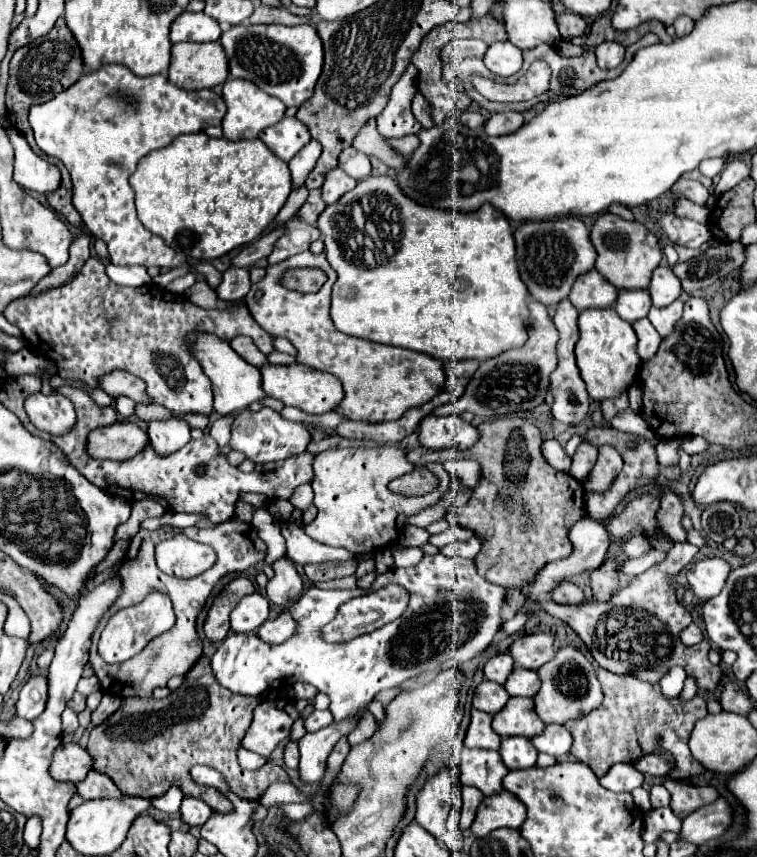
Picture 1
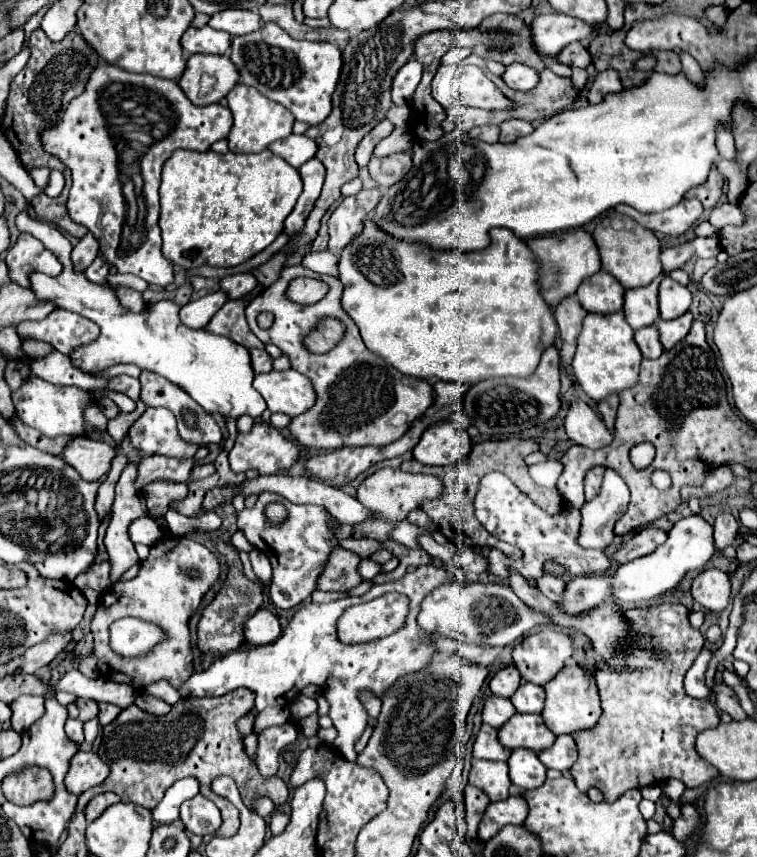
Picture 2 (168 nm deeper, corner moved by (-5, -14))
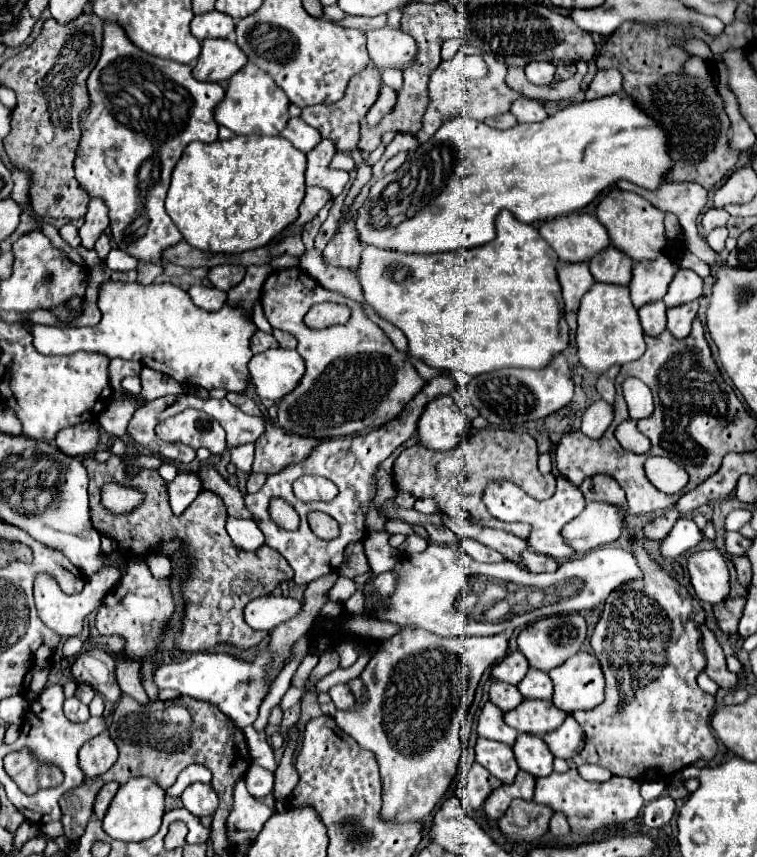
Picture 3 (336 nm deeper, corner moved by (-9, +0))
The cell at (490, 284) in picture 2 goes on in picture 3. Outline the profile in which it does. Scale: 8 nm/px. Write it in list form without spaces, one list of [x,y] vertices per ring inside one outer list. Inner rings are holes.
[[[508,210],[500,212],[496,232],[490,244],[448,254],[400,254],[374,246],[364,248],[358,268],[364,300],[404,332],[414,358],[422,358],[428,366],[446,372],[464,370],[474,378],[502,368],[542,370],[554,354],[562,354],[568,348],[570,334],[564,322],[564,302],[556,276],[558,256],[532,224],[518,222]]]

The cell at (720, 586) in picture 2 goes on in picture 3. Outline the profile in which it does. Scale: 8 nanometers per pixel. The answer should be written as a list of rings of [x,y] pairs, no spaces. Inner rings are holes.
[[[700,550],[688,558],[688,574],[694,586],[694,592],[700,600],[720,604],[728,598],[730,592],[730,570],[728,562],[720,550]]]

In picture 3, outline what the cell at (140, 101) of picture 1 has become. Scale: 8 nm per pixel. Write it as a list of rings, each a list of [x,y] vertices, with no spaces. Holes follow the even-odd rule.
[[[104,22],[104,46],[102,46],[102,56],[96,64],[96,68],[92,70],[90,78],[88,78],[88,92],[90,92],[90,108],[82,112],[82,140],[80,140],[80,148],[78,148],[78,156],[76,156],[76,178],[78,182],[82,184],[82,188],[92,196],[92,198],[102,198],[106,202],[106,206],[110,208],[110,228],[112,228],[112,240],[116,242],[116,246],[120,250],[124,250],[126,254],[138,258],[138,260],[160,260],[162,256],[162,250],[168,248],[168,246],[174,246],[182,240],[182,234],[180,230],[174,226],[174,222],[170,220],[170,216],[166,214],[164,210],[164,198],[166,198],[166,192],[168,192],[168,184],[170,184],[170,174],[176,166],[176,162],[180,160],[182,152],[184,152],[184,146],[194,142],[194,140],[200,140],[200,142],[216,142],[218,140],[218,124],[214,122],[214,108],[216,104],[224,98],[224,90],[220,84],[216,82],[198,82],[192,72],[190,72],[190,66],[188,64],[178,64],[178,62],[172,62],[172,60],[162,60],[162,58],[156,58],[156,56],[150,56],[146,52],[142,52],[140,48],[136,48],[130,38],[126,36],[124,28],[118,24],[118,22]],[[142,168],[152,168],[152,180],[146,184],[146,188],[142,188],[142,180],[140,180],[140,170]]]

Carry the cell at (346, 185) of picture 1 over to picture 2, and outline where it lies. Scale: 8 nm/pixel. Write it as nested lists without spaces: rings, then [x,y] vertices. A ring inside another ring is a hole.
[[[362,190],[354,196],[346,196],[340,200],[336,210],[328,220],[330,242],[328,250],[332,254],[340,254],[340,250],[362,230],[362,220],[378,206],[380,190]]]

